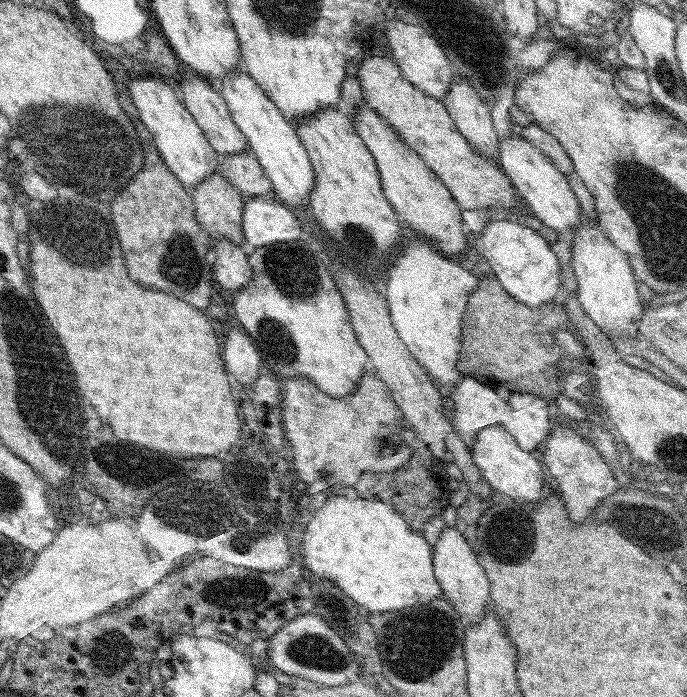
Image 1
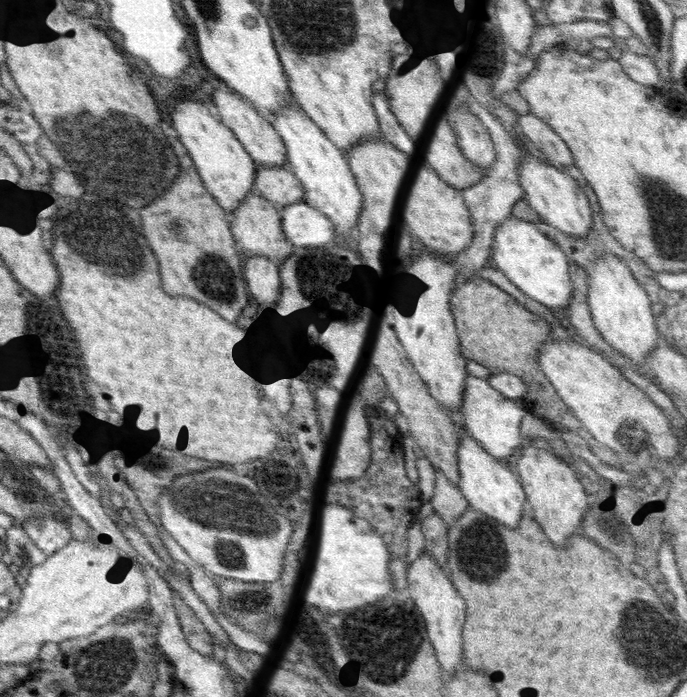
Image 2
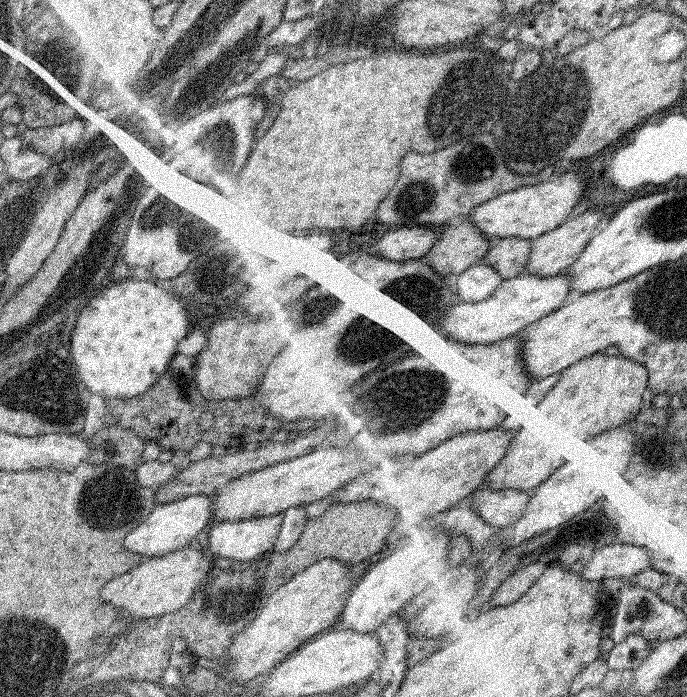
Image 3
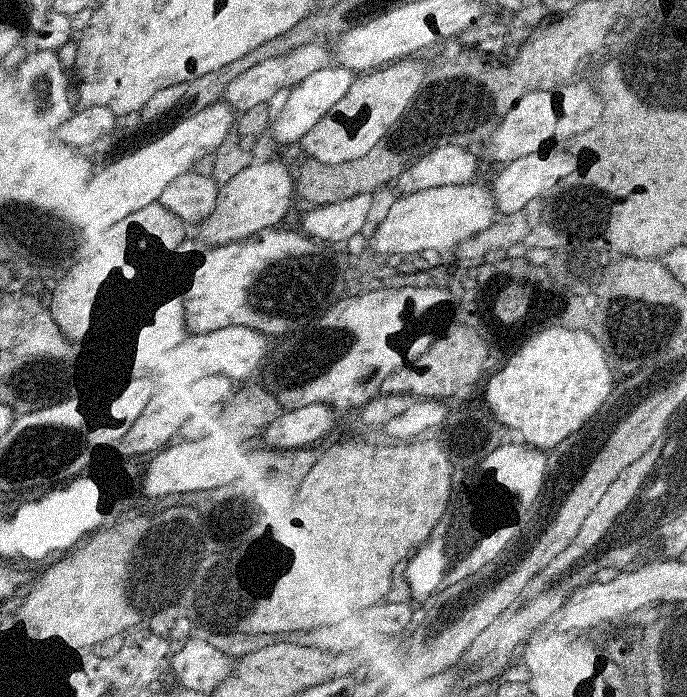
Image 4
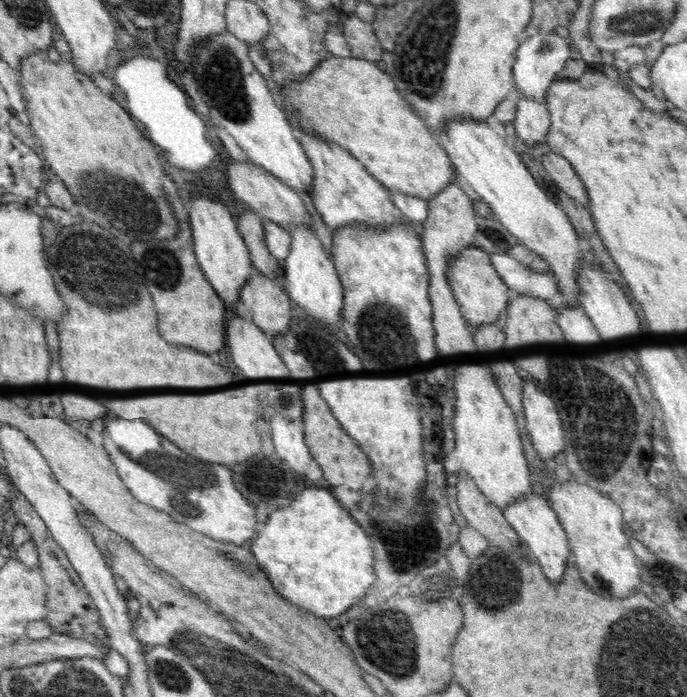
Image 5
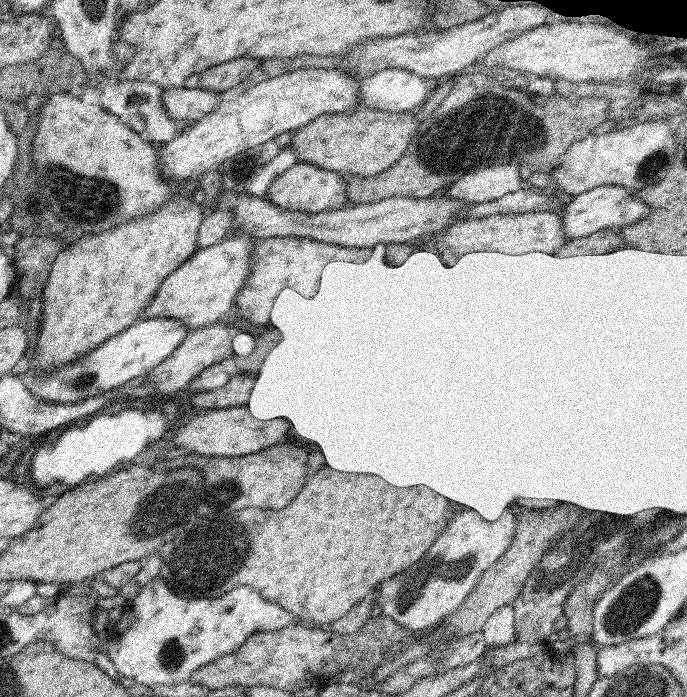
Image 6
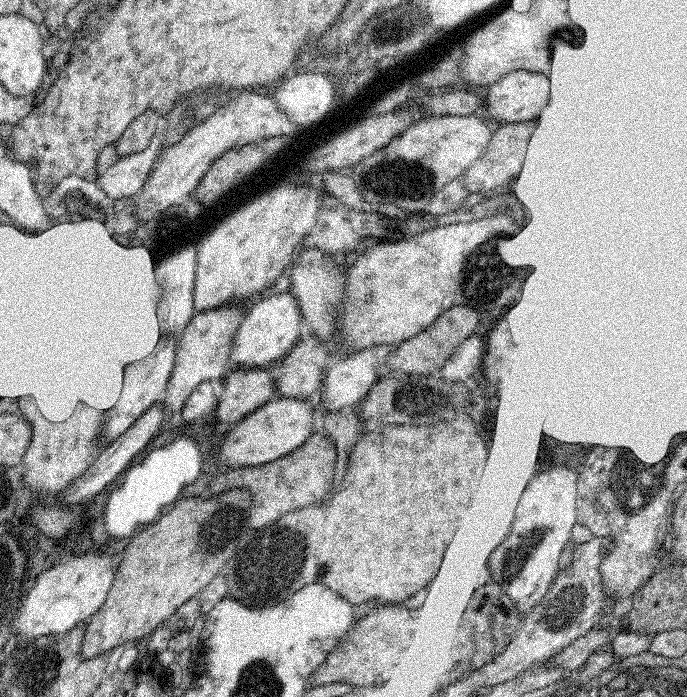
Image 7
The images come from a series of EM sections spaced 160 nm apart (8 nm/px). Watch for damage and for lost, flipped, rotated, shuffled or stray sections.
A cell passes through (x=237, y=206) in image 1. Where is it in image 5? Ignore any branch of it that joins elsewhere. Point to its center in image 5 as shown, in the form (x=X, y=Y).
(x=262, y=300)

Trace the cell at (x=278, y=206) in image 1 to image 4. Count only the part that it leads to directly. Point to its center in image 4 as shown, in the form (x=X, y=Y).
(x=212, y=389)

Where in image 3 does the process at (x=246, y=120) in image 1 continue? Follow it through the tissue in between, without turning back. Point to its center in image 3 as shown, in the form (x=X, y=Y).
(x=516, y=303)

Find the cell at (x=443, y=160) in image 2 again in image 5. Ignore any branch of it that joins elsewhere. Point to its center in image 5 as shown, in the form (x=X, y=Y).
(x=350, y=101)

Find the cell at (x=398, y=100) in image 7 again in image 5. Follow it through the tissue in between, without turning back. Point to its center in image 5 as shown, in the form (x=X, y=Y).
(x=541, y=421)

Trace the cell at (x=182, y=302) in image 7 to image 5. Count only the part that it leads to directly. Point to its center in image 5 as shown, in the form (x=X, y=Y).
(x=343, y=192)

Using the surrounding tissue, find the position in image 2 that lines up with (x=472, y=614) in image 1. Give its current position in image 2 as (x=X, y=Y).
(x=446, y=617)

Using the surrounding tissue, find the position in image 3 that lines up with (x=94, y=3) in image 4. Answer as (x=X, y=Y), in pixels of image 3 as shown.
(x=582, y=686)

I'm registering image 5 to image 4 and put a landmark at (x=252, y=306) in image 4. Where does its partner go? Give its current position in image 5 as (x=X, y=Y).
(x=361, y=277)

